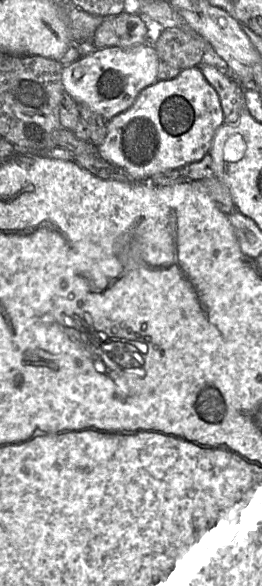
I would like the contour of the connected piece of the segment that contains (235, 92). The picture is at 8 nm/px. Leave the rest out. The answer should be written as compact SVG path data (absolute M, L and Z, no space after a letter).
M202 62L200 68L205 79L219 96L224 116L223 124L238 120L241 113L246 109L243 86L213 65Z

